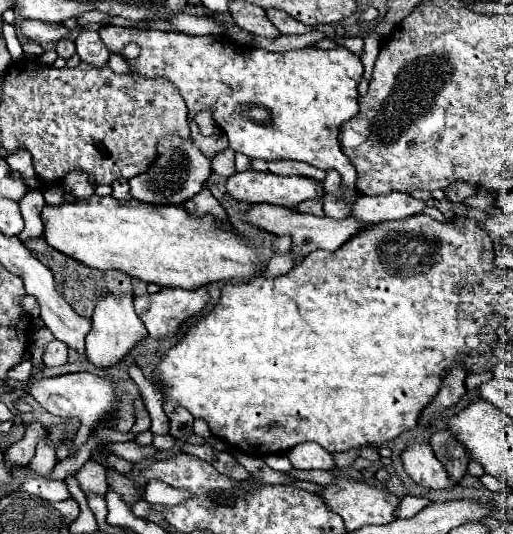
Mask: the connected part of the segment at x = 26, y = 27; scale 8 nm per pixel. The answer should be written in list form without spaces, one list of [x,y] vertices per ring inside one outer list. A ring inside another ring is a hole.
[[[23,20],[19,24],[19,32],[21,36],[35,40],[39,44],[67,38],[67,28],[63,24],[49,24],[49,22],[39,22],[39,20]]]

